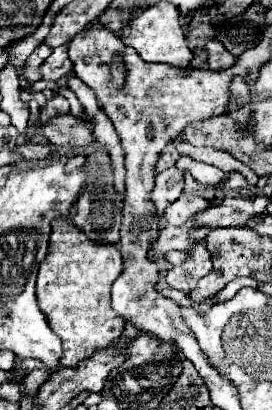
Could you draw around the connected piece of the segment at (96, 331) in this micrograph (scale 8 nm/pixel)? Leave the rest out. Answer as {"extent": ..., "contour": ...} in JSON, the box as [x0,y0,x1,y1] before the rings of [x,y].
{"extent":[37,217,125,367],"contour":[[[61,217],[53,221],[51,231],[51,245],[49,255],[39,265],[39,277],[37,277],[37,301],[41,311],[49,319],[49,327],[53,333],[57,333],[63,341],[63,357],[61,363],[65,367],[77,367],[79,361],[89,357],[89,353],[95,353],[101,349],[101,345],[109,345],[113,337],[119,337],[125,327],[125,317],[117,315],[111,307],[111,285],[123,271],[123,259],[117,245],[103,245],[91,241],[77,225],[73,225],[71,219]]]}

